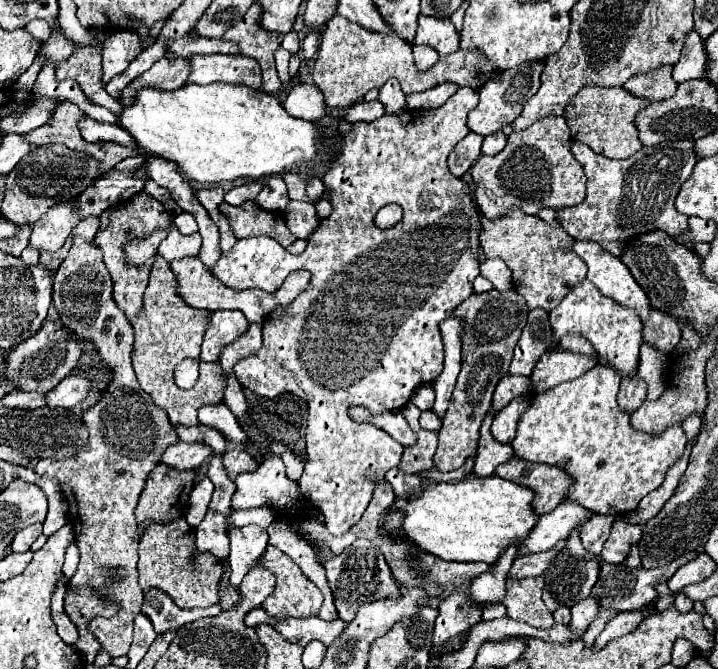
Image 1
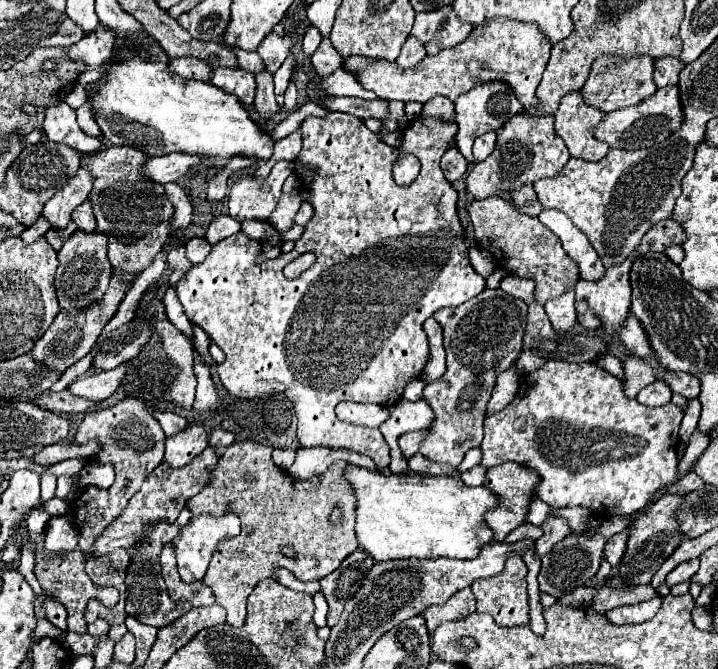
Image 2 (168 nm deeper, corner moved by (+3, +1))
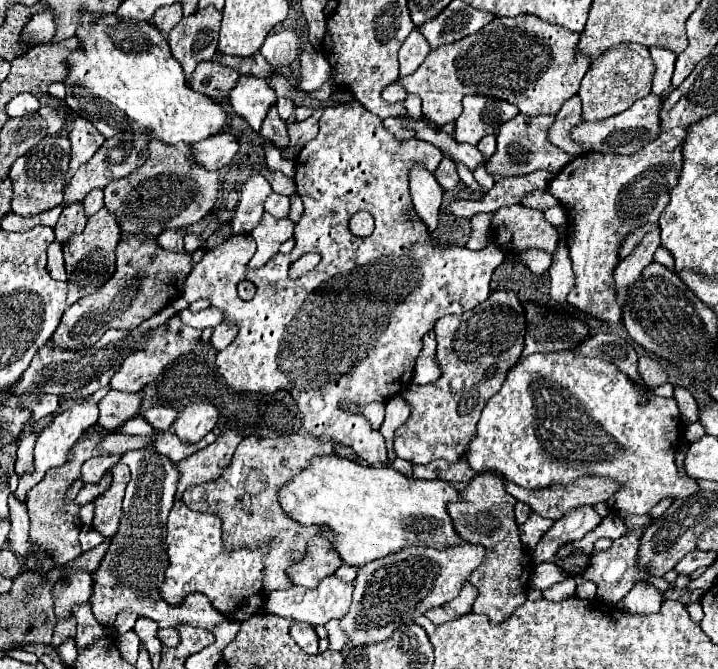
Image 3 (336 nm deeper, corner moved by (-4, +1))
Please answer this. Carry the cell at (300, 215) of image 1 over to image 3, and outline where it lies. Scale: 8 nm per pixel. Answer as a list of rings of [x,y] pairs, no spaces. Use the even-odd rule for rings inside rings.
[[[270,193],[270,197],[264,203],[264,211],[274,215],[276,219],[288,217],[288,209],[290,209],[290,199],[284,195],[278,195],[278,193]]]

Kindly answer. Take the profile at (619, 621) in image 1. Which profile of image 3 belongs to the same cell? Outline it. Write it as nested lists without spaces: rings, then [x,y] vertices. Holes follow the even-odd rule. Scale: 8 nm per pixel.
[[[638,581],[630,593],[618,603],[618,607],[626,613],[634,613],[634,615],[640,615],[640,613],[656,613],[660,611],[664,603],[664,595],[650,583],[646,581]]]

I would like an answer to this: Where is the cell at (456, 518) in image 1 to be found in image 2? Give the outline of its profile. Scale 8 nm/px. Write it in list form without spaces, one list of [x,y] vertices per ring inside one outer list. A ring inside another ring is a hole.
[[[349,467],[345,475],[357,491],[357,539],[359,547],[365,549],[377,561],[389,559],[475,559],[487,543],[493,541],[491,529],[483,519],[485,511],[499,505],[499,497],[489,487],[467,487],[455,477],[431,477],[431,475],[395,475],[395,473],[373,473],[361,467]]]

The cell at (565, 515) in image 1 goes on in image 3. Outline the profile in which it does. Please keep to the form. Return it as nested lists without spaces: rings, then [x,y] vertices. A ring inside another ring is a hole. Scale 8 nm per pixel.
[[[458,545],[446,549],[406,547],[382,559],[374,559],[360,567],[354,581],[354,599],[340,627],[350,637],[348,647],[370,645],[388,639],[398,625],[424,615],[432,607],[440,607],[458,595],[470,573],[484,563],[486,549],[482,545]]]

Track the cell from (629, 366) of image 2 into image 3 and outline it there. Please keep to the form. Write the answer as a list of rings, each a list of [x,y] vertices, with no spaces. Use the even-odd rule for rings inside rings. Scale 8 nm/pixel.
[[[640,357],[638,371],[640,371],[640,375],[642,375],[642,379],[646,381],[648,387],[658,387],[658,385],[668,381],[668,375],[662,369],[662,365],[652,357]]]

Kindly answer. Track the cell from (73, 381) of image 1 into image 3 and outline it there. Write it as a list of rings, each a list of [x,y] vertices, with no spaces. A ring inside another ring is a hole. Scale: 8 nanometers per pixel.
[[[170,317],[162,327],[156,327],[154,331],[150,331],[150,335],[146,337],[144,349],[136,349],[124,359],[120,371],[110,381],[110,389],[132,391],[132,393],[142,391],[148,383],[158,379],[158,375],[162,375],[170,363],[174,363],[178,357],[194,351],[194,345],[200,341],[200,337],[202,337],[202,331],[184,325],[180,321],[180,317]]]

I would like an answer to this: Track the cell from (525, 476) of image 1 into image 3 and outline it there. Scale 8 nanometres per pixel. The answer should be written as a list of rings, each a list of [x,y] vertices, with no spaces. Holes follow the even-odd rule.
[[[482,473],[460,491],[460,503],[448,503],[446,507],[454,523],[454,531],[458,531],[462,541],[482,545],[486,551],[490,551],[490,555],[486,555],[486,565],[470,573],[470,583],[478,589],[472,611],[488,615],[492,623],[506,621],[512,611],[526,601],[530,575],[534,571],[532,559],[526,559],[522,549],[518,525],[514,521],[514,505],[516,499],[506,493],[504,479],[494,473]]]

